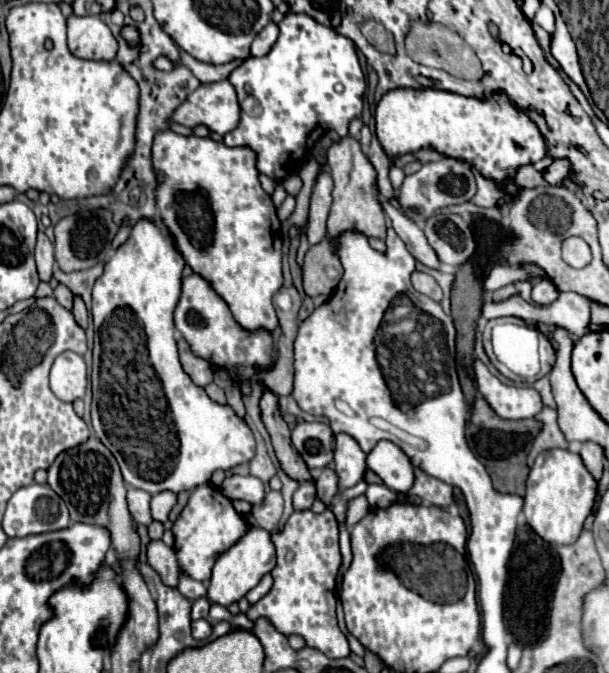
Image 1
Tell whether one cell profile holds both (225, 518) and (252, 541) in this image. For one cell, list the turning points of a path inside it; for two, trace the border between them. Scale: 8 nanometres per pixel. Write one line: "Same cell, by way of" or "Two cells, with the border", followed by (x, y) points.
Two cells, with the border (210, 579), (217, 558), (223, 552), (229, 550), (233, 544), (236, 544), (237, 540), (241, 539), (241, 536), (245, 535), (248, 525)

